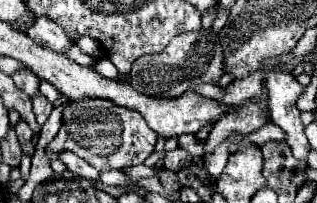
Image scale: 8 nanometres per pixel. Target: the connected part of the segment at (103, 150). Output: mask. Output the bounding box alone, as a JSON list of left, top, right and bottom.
[46,98,158,172]

